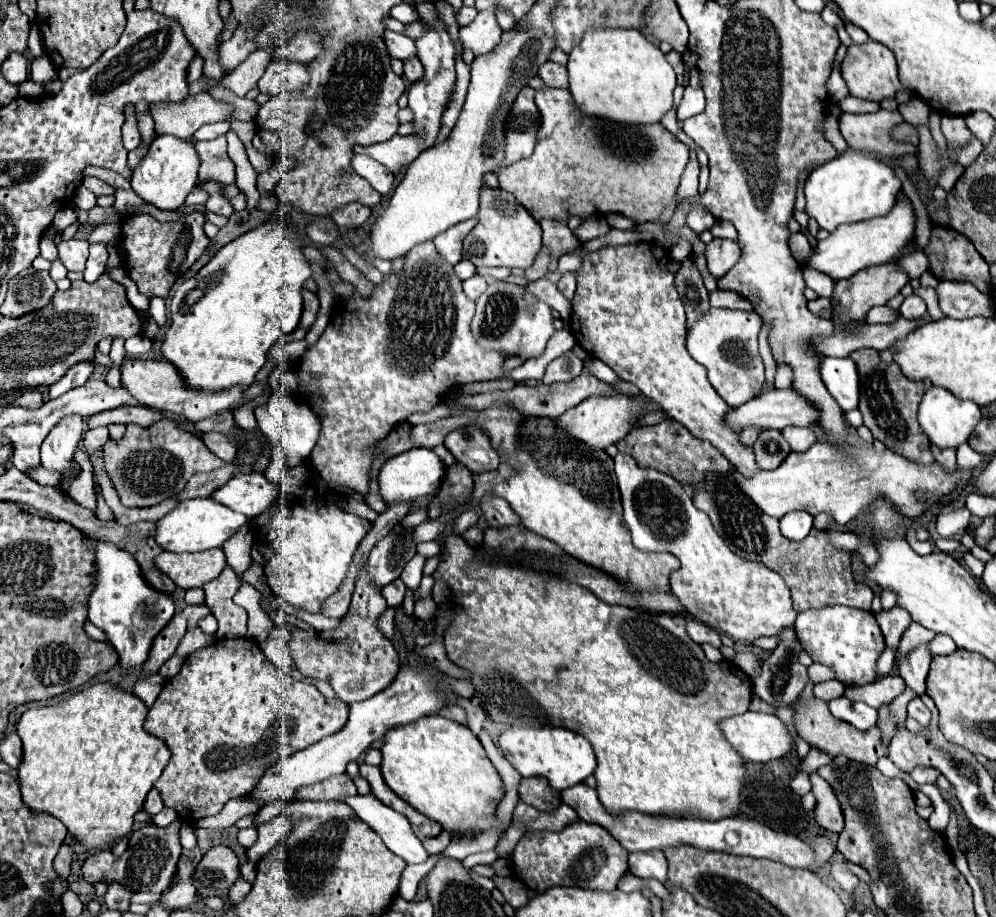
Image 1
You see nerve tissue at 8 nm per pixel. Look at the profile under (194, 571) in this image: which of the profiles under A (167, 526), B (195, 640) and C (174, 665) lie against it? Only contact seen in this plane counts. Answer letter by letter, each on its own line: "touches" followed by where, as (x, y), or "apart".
A: touches (191, 551)
B: apart
C: apart

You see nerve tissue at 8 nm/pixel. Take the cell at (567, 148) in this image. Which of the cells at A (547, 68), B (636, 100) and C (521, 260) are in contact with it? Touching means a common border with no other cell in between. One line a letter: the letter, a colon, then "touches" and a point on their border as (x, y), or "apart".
A: touches (556, 87)
B: touches (604, 117)
C: touches (519, 203)

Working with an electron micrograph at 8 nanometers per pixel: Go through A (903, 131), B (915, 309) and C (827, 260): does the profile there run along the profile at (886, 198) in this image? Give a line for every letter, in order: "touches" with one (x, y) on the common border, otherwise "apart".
A: apart
B: apart
C: touches (868, 219)

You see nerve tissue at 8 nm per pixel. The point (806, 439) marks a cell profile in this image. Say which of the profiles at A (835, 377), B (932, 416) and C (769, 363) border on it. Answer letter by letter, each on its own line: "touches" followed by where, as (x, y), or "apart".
A: apart
B: apart
C: apart

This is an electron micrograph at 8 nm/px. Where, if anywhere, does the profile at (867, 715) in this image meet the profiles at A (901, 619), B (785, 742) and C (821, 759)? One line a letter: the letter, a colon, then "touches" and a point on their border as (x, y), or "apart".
A: apart
B: apart
C: apart

